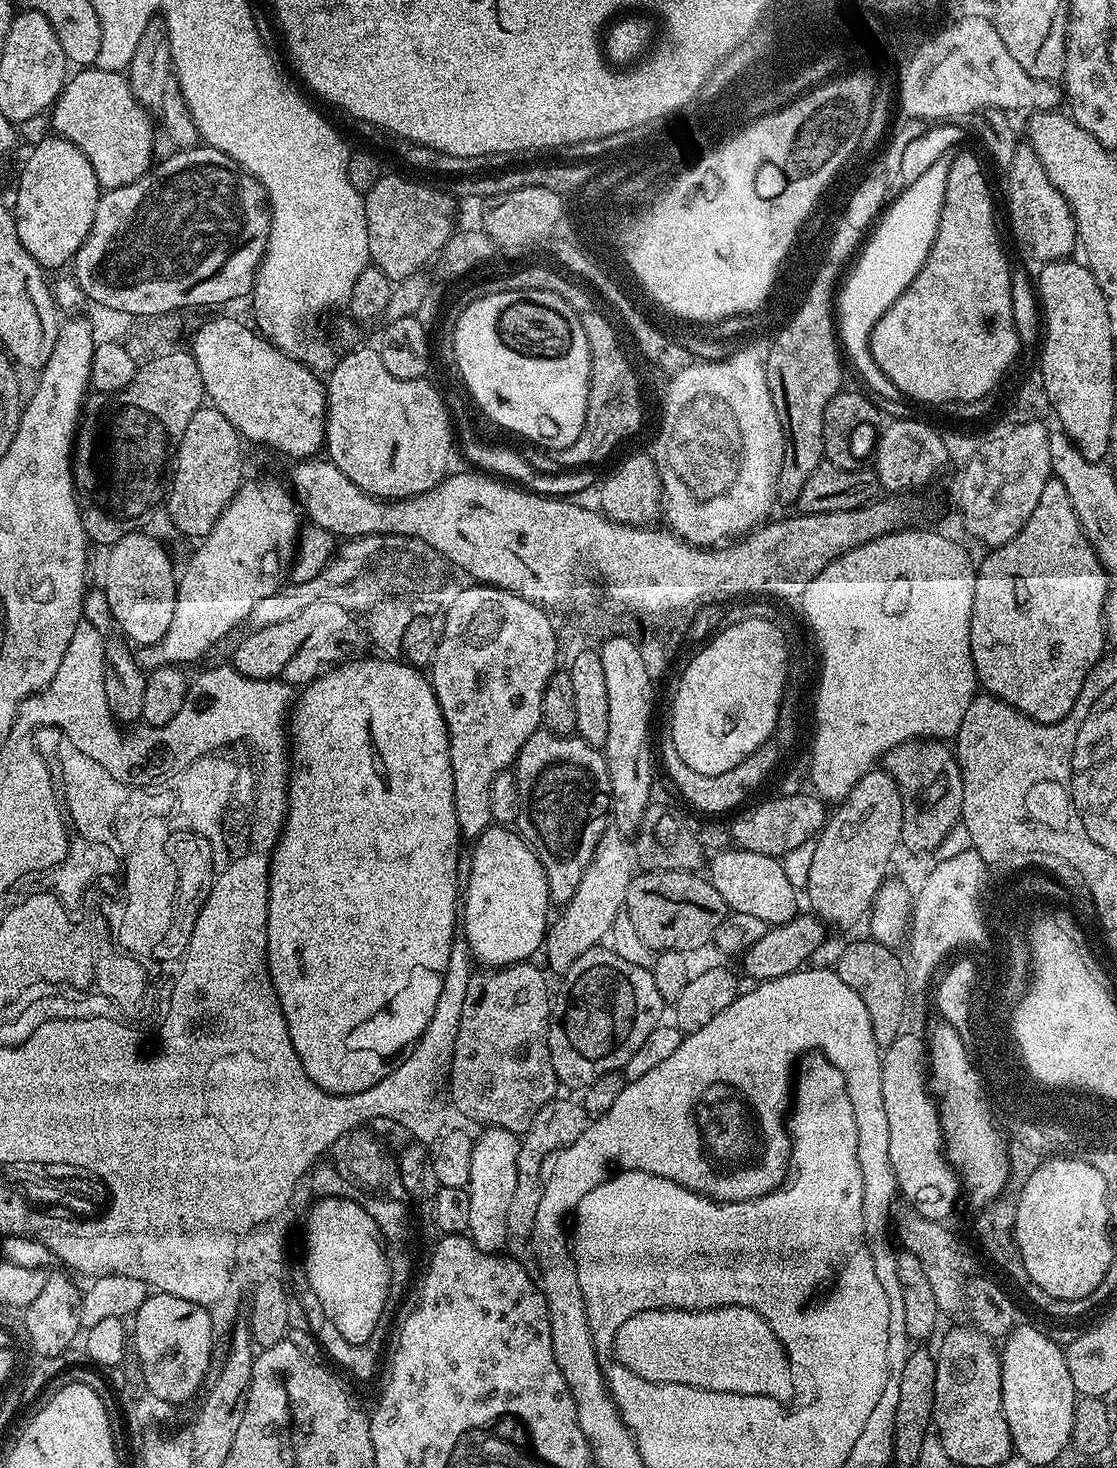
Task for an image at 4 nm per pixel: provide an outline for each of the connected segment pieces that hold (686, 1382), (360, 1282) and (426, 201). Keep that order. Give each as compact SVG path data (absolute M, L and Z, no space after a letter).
M746 1306L703 1308L700 1312L691 1312L685 1308L655 1308L654 1310L639 1312L638 1314L634 1314L634 1318L626 1318L626 1322L622 1322L622 1326L618 1328L618 1334L612 1343L612 1350L615 1359L619 1360L622 1366L626 1366L634 1374L638 1374L638 1378L646 1378L650 1382L661 1386L667 1386L667 1384L681 1384L681 1386L684 1387L681 1389L684 1390L699 1390L704 1394L739 1394L744 1398L769 1396L772 1400L788 1400L792 1396L792 1372L794 1373L794 1365L792 1361L788 1359L787 1350L782 1346L778 1334L774 1334L774 1330L770 1330L768 1320L762 1318L762 1314L758 1314Z
M325 1195L329 1204L320 1204L316 1212L306 1217L309 1221L309 1254L302 1262L309 1288L317 1296L322 1308L328 1309L328 1316L336 1319L338 1330L346 1339L358 1342L362 1334L370 1330L372 1314L381 1308L380 1290L386 1282L384 1260L378 1259L376 1248L376 1228L371 1228L370 1221L362 1218L362 1213L352 1208L352 1198L335 1198Z
M381 175L364 196L364 209L370 238L370 261L393 282L421 271L431 256L432 259L439 257L457 227L456 204L446 193L404 176Z

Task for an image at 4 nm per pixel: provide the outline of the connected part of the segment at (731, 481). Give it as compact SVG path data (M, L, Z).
M741 350L724 360L701 360L686 366L668 381L664 417L650 455L656 462L667 527L687 544L711 548L731 542L760 527L777 503L778 470L782 470L784 435L766 378L764 360Z

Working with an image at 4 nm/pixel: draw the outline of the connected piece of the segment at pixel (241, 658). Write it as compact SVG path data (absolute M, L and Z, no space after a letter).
M310 602L294 618L286 618L286 622L274 622L274 626L255 629L232 652L231 667L245 676L258 680L296 676L299 672L319 674L329 668L351 660L363 644L366 636L355 615L347 612L338 602Z

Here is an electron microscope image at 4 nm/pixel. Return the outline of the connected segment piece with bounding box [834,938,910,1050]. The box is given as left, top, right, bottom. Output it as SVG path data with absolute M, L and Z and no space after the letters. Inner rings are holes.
M873 938L856 940L848 944L840 952L834 963L834 971L858 998L862 998L866 1006L866 1014L870 1014L870 1030L874 1030L874 1042L881 1050L888 1048L894 1038L905 1031L903 1011L910 991L910 977L903 959L896 957L895 951Z

